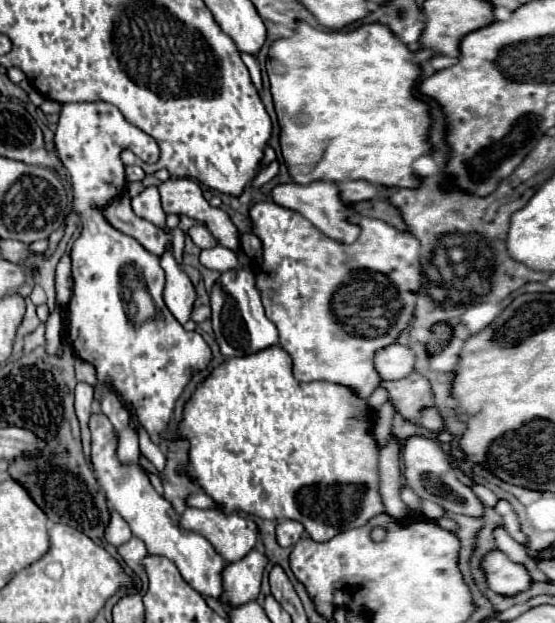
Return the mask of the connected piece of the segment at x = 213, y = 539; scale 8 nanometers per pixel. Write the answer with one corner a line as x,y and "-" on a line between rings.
187,508
185,514
181,516
181,526
187,530
193,530
201,536
205,536
213,548
227,560
227,562
237,562
239,558
243,558
247,552
251,552
257,542
259,542
259,526
249,520
243,518
241,514
223,514
221,510
199,510
199,508

